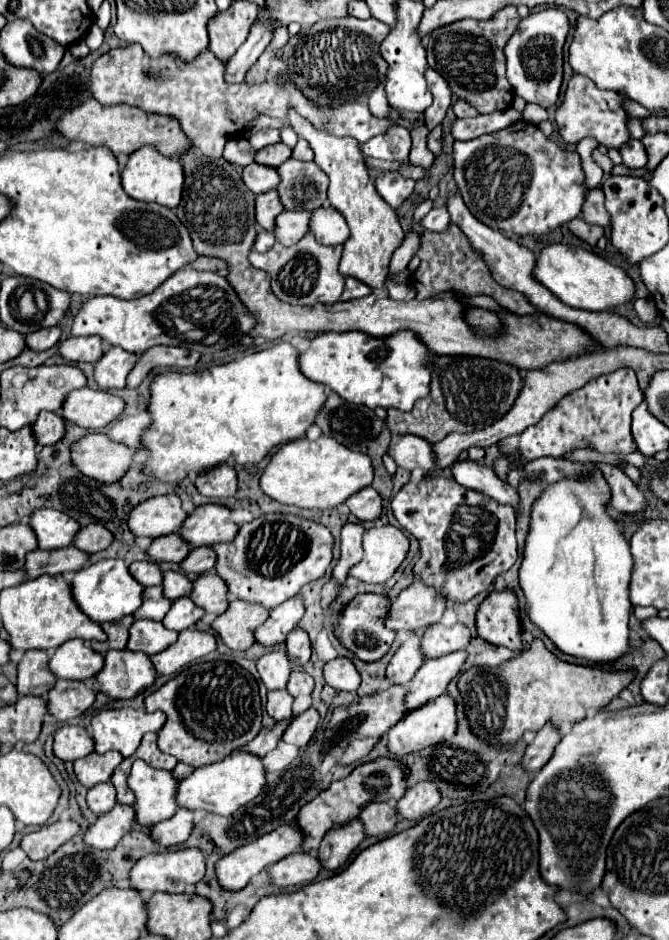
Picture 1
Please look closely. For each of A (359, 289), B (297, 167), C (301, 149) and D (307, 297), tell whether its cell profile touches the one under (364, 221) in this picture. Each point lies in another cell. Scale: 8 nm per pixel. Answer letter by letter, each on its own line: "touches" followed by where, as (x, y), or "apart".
A: touches (360, 281)
B: touches (327, 177)
C: touches (309, 145)
D: touches (339, 262)

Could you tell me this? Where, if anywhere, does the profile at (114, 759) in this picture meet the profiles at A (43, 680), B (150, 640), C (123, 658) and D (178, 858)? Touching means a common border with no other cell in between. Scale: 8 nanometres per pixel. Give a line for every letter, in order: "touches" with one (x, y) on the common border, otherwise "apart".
A: apart
B: apart
C: apart
D: apart

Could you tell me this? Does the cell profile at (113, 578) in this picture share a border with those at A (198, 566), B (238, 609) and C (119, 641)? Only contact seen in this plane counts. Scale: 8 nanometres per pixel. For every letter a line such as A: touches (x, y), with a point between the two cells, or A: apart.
A: apart
B: apart
C: touches (116, 619)

